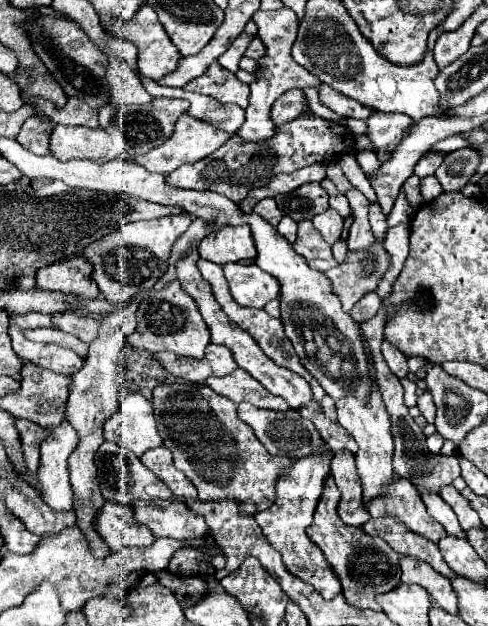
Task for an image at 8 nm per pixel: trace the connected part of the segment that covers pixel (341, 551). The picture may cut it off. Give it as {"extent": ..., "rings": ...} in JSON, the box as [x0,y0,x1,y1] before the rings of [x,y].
{"extent":[307,476,401,610],"rings":[[[329,476],[325,480],[323,496],[317,504],[313,524],[307,528],[307,534],[311,542],[317,544],[319,550],[325,554],[331,570],[339,578],[345,600],[357,608],[379,610],[375,596],[393,590],[401,582],[399,554],[395,554],[395,550],[391,550],[391,546],[387,546],[383,538],[373,538],[361,526],[343,526],[343,522],[339,522],[337,502],[339,502],[339,490],[333,482],[333,476]]]}

